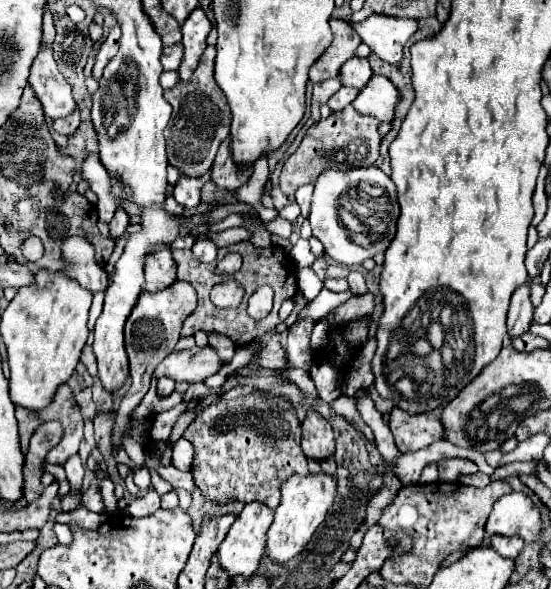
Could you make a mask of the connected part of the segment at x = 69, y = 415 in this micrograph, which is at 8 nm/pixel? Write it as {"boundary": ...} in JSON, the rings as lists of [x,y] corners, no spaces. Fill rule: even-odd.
{"boundary":[[[64,383],[56,389],[52,403],[40,411],[30,411],[22,405],[16,405],[16,419],[22,429],[22,451],[28,451],[28,441],[34,433],[34,425],[46,421],[60,421],[64,435],[56,447],[47,454],[46,461],[51,464],[64,465],[68,457],[78,453],[78,445],[82,439],[82,417],[80,411],[74,407],[74,393]],[[30,425],[30,429],[28,429]]]}

